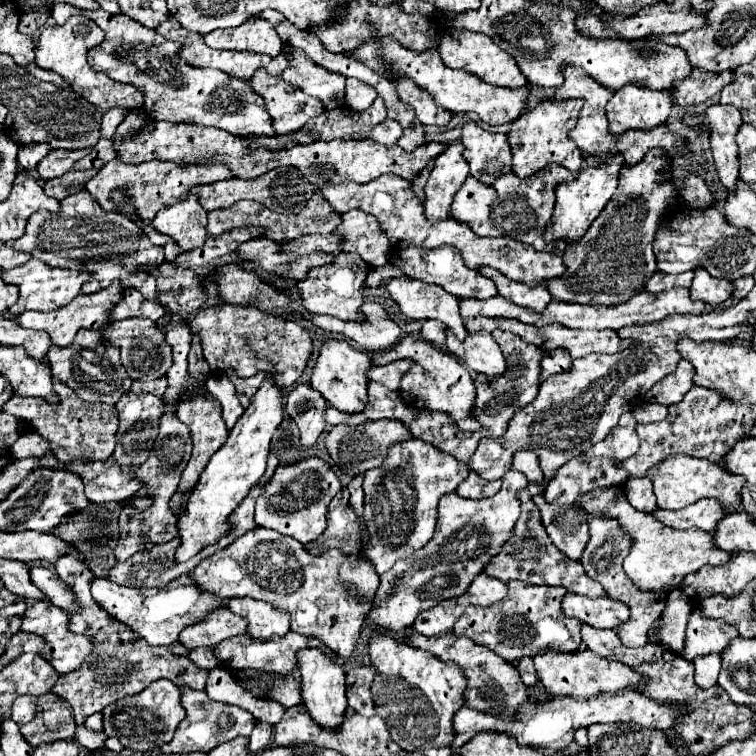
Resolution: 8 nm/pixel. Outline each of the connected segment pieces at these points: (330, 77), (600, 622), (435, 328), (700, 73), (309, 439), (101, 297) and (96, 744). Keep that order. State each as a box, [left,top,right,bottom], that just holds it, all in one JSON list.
[[281,49,345,111],[563,593,629,629],[419,319,445,347],[673,69,731,105],[287,385,325,451],[15,281,123,347],[75,725,107,751]]

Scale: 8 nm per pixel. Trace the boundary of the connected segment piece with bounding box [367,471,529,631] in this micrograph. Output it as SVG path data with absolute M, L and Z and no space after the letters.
M507 471L501 481L503 485L499 493L489 499L465 499L455 491L439 499L439 523L433 539L419 549L419 553L397 561L387 573L381 575L381 585L367 615L371 625L389 631L411 627L421 611L443 599L465 593L469 583L483 571L485 563L497 555L501 545L513 535L513 525L521 513L519 493L529 485L527 477L523 477L523 473Z

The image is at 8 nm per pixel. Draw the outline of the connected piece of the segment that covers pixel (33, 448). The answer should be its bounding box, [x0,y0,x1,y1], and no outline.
[11,431,51,459]

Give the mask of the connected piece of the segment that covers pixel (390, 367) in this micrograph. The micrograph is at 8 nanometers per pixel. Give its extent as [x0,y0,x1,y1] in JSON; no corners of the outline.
[371,359,411,391]

